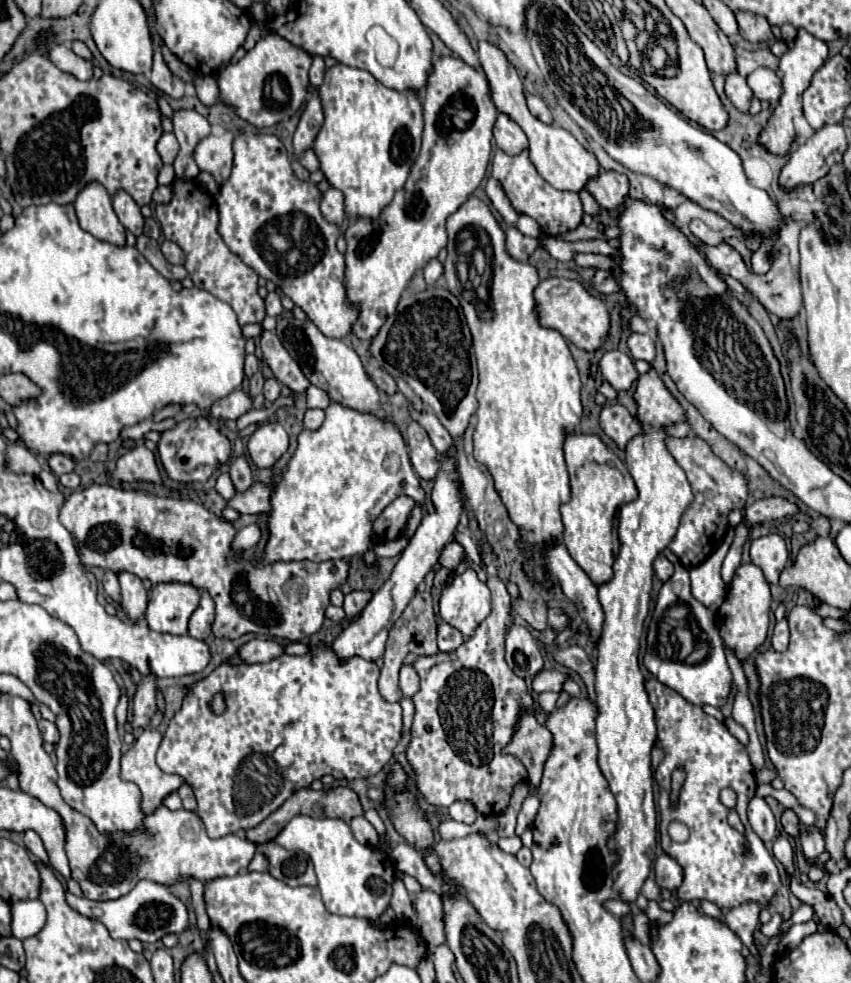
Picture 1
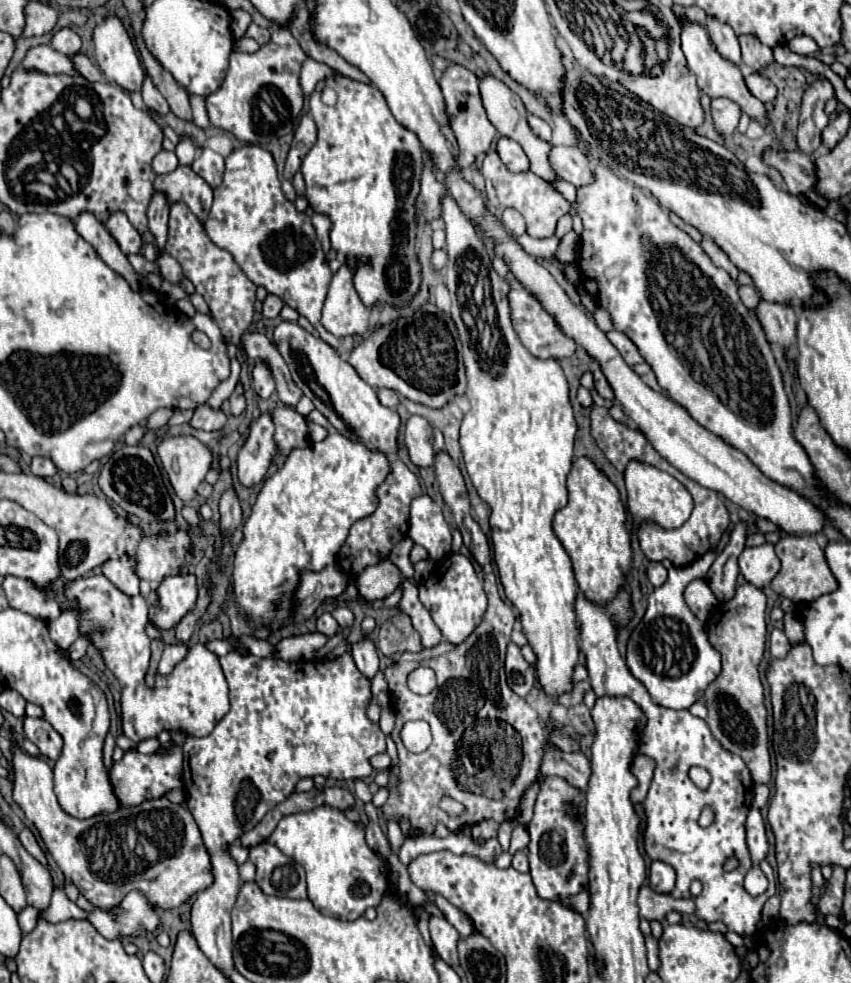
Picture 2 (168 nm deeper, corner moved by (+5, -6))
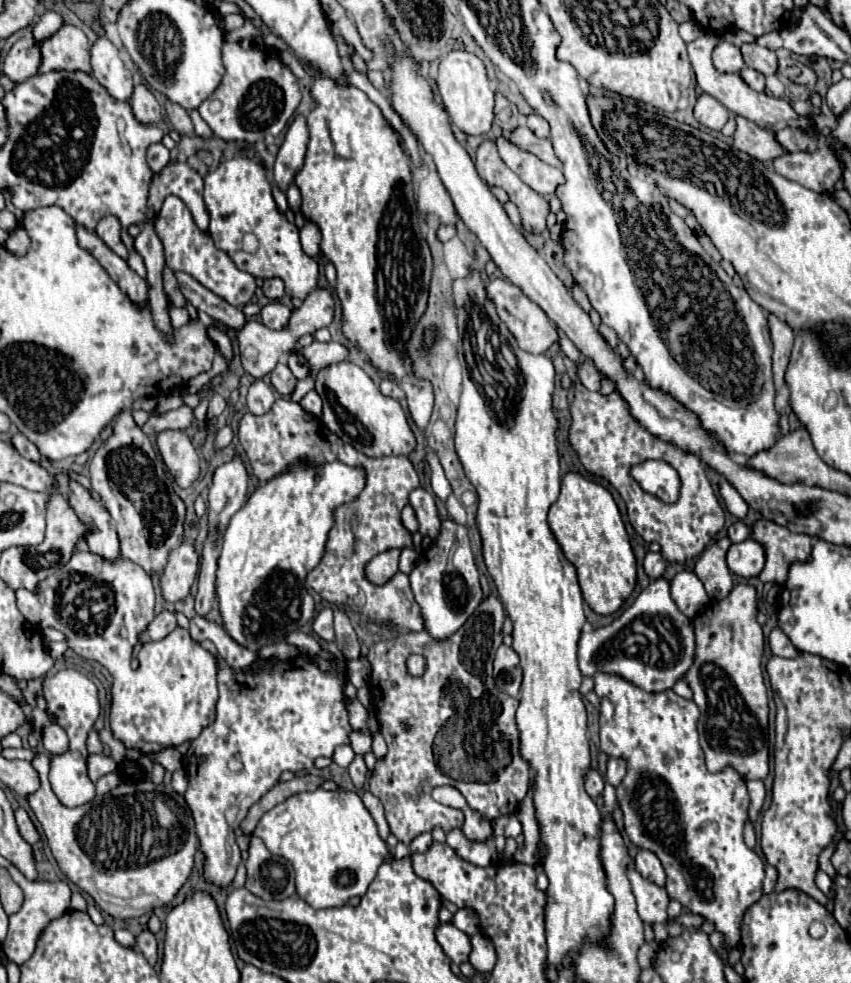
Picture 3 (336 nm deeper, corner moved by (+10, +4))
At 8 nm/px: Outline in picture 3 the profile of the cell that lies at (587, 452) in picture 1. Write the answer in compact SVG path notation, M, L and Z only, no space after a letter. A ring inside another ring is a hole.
M568 472L558 500L548 512L550 530L566 560L576 568L582 596L596 614L614 614L636 586L636 558L612 494L580 474Z

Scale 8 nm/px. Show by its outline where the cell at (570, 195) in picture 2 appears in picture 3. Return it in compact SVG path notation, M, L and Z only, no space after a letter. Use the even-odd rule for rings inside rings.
M500 136L496 140L496 146L498 146L498 152L500 152L502 160L506 162L506 166L510 170L514 170L538 194L550 196L550 194L554 194L556 186L560 186L564 182L560 168L554 168L554 166L538 160L534 154L530 154L526 150L520 150L512 142L508 142L504 136Z

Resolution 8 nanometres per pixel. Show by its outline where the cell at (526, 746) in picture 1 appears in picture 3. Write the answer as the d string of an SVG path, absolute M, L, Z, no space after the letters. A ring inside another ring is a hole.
M588 770L588 776L586 776L586 792L596 800L604 790L604 780L602 776L596 772L596 770Z

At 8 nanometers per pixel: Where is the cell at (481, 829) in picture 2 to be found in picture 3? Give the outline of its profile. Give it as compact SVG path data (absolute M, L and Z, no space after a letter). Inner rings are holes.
M472 808L464 810L466 814L466 822L462 826L462 832L468 840L472 842L486 842L492 836L492 824L486 822L478 812L474 812Z

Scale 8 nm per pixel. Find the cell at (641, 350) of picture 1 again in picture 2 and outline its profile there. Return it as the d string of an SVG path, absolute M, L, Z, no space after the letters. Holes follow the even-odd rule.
M611 330L611 332L607 332L607 338L609 338L609 342L621 352L623 360L625 360L629 366L635 366L635 364L645 362L643 356L639 354L637 346L635 346L635 344L631 342L631 338L627 338L623 332L619 332L619 330Z

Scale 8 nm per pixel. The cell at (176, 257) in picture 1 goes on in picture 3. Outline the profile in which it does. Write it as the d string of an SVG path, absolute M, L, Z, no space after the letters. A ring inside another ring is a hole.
M168 266L164 268L164 290L166 290L166 296L168 296L172 306L178 306L178 308L186 306L186 298L182 296L182 292L178 288L178 282L174 278L174 272Z

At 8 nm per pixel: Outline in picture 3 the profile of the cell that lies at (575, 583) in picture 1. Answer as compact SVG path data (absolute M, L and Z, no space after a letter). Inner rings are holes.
M596 674L594 692L600 698L600 750L610 758L624 758L628 772L616 786L618 804L624 812L624 830L632 844L654 852L666 874L666 890L692 914L714 924L724 936L724 948L732 950L740 942L740 922L744 912L762 896L764 864L760 856L744 844L742 832L748 820L748 792L744 778L726 768L712 774L704 766L704 754L698 744L698 706L680 698L672 690L644 692L620 676Z

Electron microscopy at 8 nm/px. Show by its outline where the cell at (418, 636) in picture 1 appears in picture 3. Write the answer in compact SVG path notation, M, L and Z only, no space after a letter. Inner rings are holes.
M358 698L348 700L348 714L350 714L350 726L352 726L354 730L364 730L364 728L366 728L368 712L366 712L366 708L358 702Z

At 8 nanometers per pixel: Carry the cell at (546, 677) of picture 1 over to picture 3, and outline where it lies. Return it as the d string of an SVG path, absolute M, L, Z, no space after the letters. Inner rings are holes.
M658 578L654 580L648 588L642 590L642 594L634 600L630 608L622 612L620 618L616 618L612 624L594 628L592 632L584 632L578 642L578 662L580 662L580 672L582 676L594 676L598 672L606 674L616 674L622 676L624 680L632 682L634 686L646 690L646 692L664 692L674 686L676 680L684 678L686 670L694 662L694 628L692 620L686 618L674 600L670 598L670 586L668 580Z

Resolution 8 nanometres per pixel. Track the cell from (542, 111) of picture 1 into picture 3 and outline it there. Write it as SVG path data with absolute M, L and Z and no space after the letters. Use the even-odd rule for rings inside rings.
M530 114L528 116L528 128L538 136L538 138L548 138L550 134L550 126L546 124L546 120L538 114Z

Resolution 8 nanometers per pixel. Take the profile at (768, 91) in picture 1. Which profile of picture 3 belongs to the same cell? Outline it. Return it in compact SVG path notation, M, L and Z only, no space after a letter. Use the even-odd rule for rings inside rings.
M742 68L742 70L740 70L740 76L742 76L742 80L744 80L752 90L764 92L764 76L762 76L760 72L756 72L756 70L752 70L752 68Z

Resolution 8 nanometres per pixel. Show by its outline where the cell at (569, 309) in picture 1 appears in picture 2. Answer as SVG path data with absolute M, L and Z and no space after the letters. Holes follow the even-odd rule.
M519 288L519 290L511 290L509 292L509 304L511 304L511 316L513 316L513 326L515 332L519 334L519 340L523 342L523 346L537 358L567 358L573 356L577 350L577 344L573 338L567 338L563 334L563 330L559 330L559 324L555 322L555 318L541 306L541 302L535 298L535 294L531 294L531 290Z

